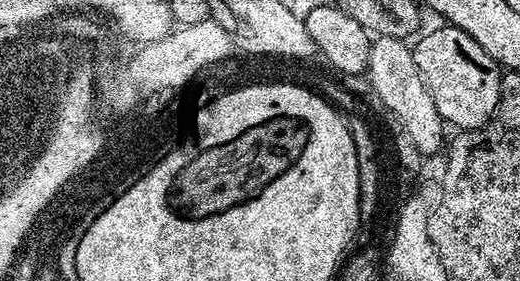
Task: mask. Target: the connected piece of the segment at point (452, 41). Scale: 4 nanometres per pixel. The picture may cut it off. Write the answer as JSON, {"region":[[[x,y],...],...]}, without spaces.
{"region":[[[442,24],[439,27],[439,30],[424,35],[418,43],[413,43],[416,68],[420,68],[424,84],[432,100],[436,100],[436,112],[440,112],[443,123],[450,125],[451,122],[452,125],[458,126],[454,128],[459,131],[474,130],[477,126],[484,125],[494,115],[502,87],[503,71],[498,63],[492,60],[492,56],[488,56],[488,52],[484,52],[484,48],[480,48],[480,44],[472,40],[472,36],[468,36],[468,32],[449,24]]]}

